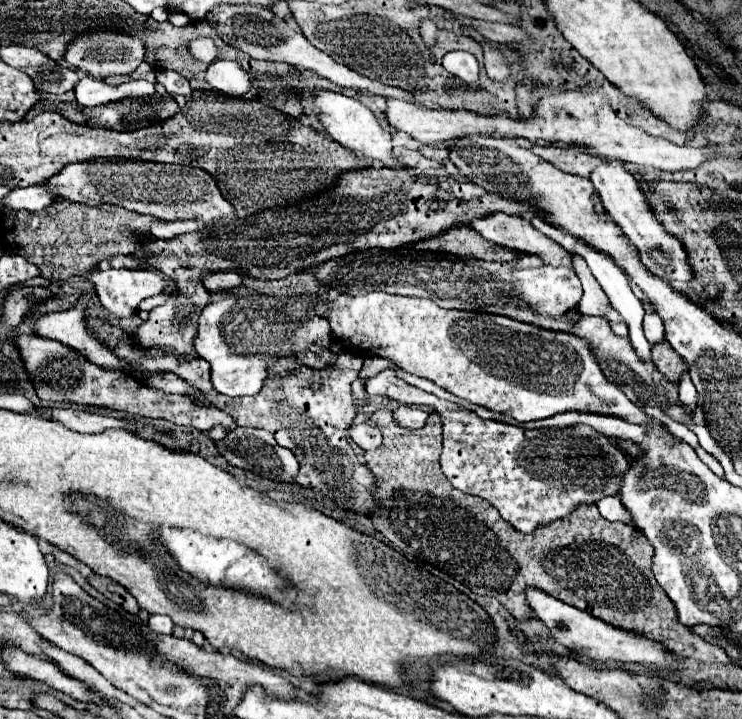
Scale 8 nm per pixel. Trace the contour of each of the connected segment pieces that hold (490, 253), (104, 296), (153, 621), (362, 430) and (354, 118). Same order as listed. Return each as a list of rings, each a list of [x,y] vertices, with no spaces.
[[[458,226],[450,228],[444,234],[432,236],[432,240],[420,240],[414,244],[408,244],[410,248],[416,250],[430,250],[430,252],[448,252],[448,254],[458,254],[458,256],[472,256],[480,260],[496,260],[496,262],[508,262],[508,260],[518,260],[524,254],[514,252],[510,248],[504,248],[500,244],[494,244],[490,240],[484,240],[474,232],[470,226]]]
[[[110,268],[110,270],[94,270],[90,274],[90,280],[94,282],[94,290],[100,298],[102,308],[108,312],[108,318],[130,318],[136,314],[138,304],[146,298],[158,296],[168,286],[168,280],[156,274],[156,270],[130,270],[130,268]]]
[[[154,614],[148,620],[148,626],[152,628],[152,632],[156,634],[172,634],[174,622],[170,620],[170,616],[162,616],[162,614]]]
[[[362,422],[352,426],[352,442],[356,442],[364,450],[374,450],[382,444],[382,432],[380,428],[374,426],[374,422]]]
[[[316,90],[314,96],[316,96],[316,112],[320,114],[320,122],[324,124],[326,134],[334,142],[338,142],[340,146],[350,148],[352,152],[362,154],[362,156],[366,156],[366,158],[370,158],[374,162],[380,162],[386,168],[392,168],[392,170],[412,170],[412,168],[408,168],[406,164],[402,164],[394,156],[390,132],[386,132],[380,126],[380,122],[376,120],[376,116],[364,104],[360,104],[358,100],[348,98],[344,94],[330,92],[330,90]]]

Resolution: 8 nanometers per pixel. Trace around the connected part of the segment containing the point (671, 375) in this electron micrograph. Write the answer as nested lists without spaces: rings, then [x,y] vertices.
[[[666,340],[654,344],[654,360],[658,370],[674,384],[680,382],[680,376],[684,372],[688,372],[688,364],[682,356],[678,356],[678,352],[674,352],[674,348],[670,348],[670,344]]]

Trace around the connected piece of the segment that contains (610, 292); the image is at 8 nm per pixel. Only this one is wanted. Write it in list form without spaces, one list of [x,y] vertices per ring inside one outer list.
[[[533,216],[530,223],[543,234],[560,244],[564,249],[568,250],[568,252],[572,252],[572,254],[580,254],[580,256],[586,260],[586,264],[588,264],[588,268],[590,268],[590,272],[592,272],[592,276],[594,276],[594,278],[598,280],[598,284],[602,286],[602,290],[604,290],[604,294],[608,296],[612,308],[618,310],[620,316],[626,320],[626,324],[628,324],[628,328],[630,328],[630,342],[634,344],[634,350],[636,350],[638,358],[640,358],[644,364],[652,364],[652,344],[646,340],[646,336],[644,336],[644,332],[642,332],[644,308],[642,308],[640,300],[634,296],[634,292],[632,292],[632,288],[630,288],[630,282],[632,282],[630,276],[628,276],[628,274],[626,274],[626,272],[624,272],[624,270],[622,270],[612,258],[608,258],[606,254],[602,254],[602,252],[598,252],[598,250],[588,248],[586,244],[582,244],[580,240],[576,240],[572,234],[568,234],[568,232],[560,232],[560,230],[542,221],[537,216]]]

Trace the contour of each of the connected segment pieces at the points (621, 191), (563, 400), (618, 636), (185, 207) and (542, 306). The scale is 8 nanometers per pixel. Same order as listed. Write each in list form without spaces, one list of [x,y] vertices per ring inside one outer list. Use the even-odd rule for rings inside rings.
[[[600,158],[602,162],[592,170],[590,174],[590,180],[594,184],[594,188],[598,190],[600,198],[602,198],[602,204],[604,208],[612,214],[614,222],[626,232],[628,240],[638,248],[640,252],[640,260],[642,264],[656,276],[660,278],[666,278],[666,280],[682,280],[682,282],[688,282],[692,278],[692,268],[688,264],[688,258],[686,258],[686,252],[682,248],[682,244],[678,240],[674,240],[674,236],[670,236],[662,224],[658,224],[658,220],[654,218],[652,214],[652,208],[650,204],[646,202],[642,190],[640,190],[640,184],[638,180],[626,172],[624,164],[622,162],[616,162],[616,160],[606,160],[606,158]]]
[[[368,292],[364,296],[340,294],[334,300],[328,300],[328,304],[330,310],[326,318],[330,320],[330,328],[334,328],[334,336],[338,336],[338,342],[344,350],[358,352],[362,358],[390,358],[404,372],[428,378],[458,398],[466,398],[484,408],[504,412],[518,422],[548,418],[566,410],[614,414],[634,424],[648,420],[648,416],[636,404],[632,404],[616,384],[606,380],[592,344],[582,336],[562,330],[546,330],[498,314],[446,310],[428,298],[398,296],[386,292]]]
[[[528,588],[528,604],[534,608],[536,616],[550,628],[554,640],[562,646],[566,646],[568,650],[576,652],[578,656],[586,656],[592,662],[620,662],[620,664],[640,664],[644,668],[670,668],[670,670],[680,670],[678,656],[672,654],[662,642],[650,640],[644,634],[638,632],[628,632],[622,628],[616,628],[612,624],[606,624],[600,618],[594,618],[592,614],[578,610],[566,602],[560,602],[556,598],[552,598],[546,592],[540,592],[536,588]]]
[[[102,158],[102,160],[88,160],[72,164],[70,168],[64,168],[58,176],[52,176],[48,180],[50,188],[58,192],[60,198],[66,198],[70,202],[80,204],[118,204],[126,210],[138,212],[138,214],[150,214],[160,220],[202,220],[204,224],[222,222],[234,216],[234,206],[222,196],[218,182],[202,168],[196,166],[184,166],[184,164],[158,164],[158,162],[142,162],[142,160],[126,160],[126,158]]]
[[[538,266],[538,268],[526,268],[526,270],[512,270],[512,288],[516,292],[516,298],[528,304],[528,308],[546,318],[560,318],[570,308],[574,308],[582,298],[582,284],[572,268],[554,268],[554,266]]]

